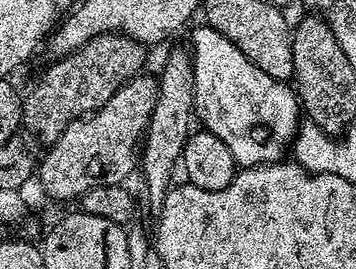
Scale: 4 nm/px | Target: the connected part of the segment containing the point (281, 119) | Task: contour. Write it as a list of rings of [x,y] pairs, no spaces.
[[[200,24],[191,34],[189,46],[192,60],[193,80],[195,81],[195,115],[201,123],[202,129],[207,130],[217,140],[225,143],[225,148],[233,152],[236,167],[261,166],[278,162],[283,154],[292,149],[295,135],[299,133],[301,125],[301,107],[298,93],[288,83],[273,80],[269,72],[261,72],[233,40],[225,40],[221,32],[217,32],[206,24]]]

